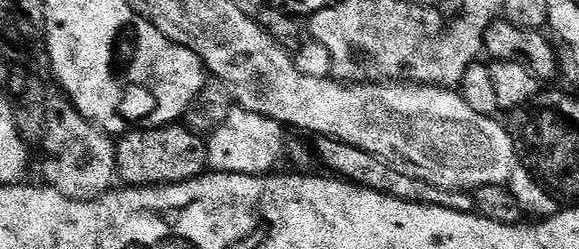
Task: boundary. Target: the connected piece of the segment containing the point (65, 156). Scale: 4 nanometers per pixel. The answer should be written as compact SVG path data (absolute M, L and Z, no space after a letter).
M63 95L50 97L43 110L42 145L45 160L40 164L43 183L71 200L93 200L109 191L117 179L113 141L82 118Z

